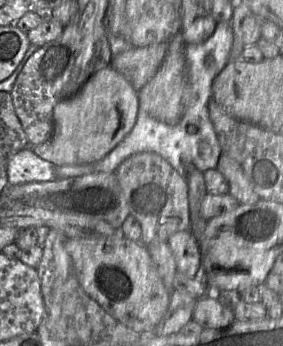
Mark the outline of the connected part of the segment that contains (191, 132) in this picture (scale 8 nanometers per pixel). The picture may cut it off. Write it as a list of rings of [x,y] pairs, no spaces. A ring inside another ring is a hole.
[[[219,22],[216,24],[213,34],[203,43],[187,44],[185,49],[188,103],[184,115],[176,125],[167,125],[152,117],[144,110],[139,109],[136,123],[131,132],[102,160],[83,165],[56,166],[57,178],[69,178],[88,175],[97,172],[116,173],[119,165],[127,158],[140,152],[154,152],[178,171],[186,180],[191,174],[184,172],[184,162],[191,162],[195,167],[204,172],[208,169],[217,168],[222,148],[216,135],[213,123],[209,117],[208,102],[212,97],[212,83],[215,77],[230,62],[230,52],[233,44],[233,29],[230,22]],[[207,55],[212,55],[212,66],[204,65]]]

